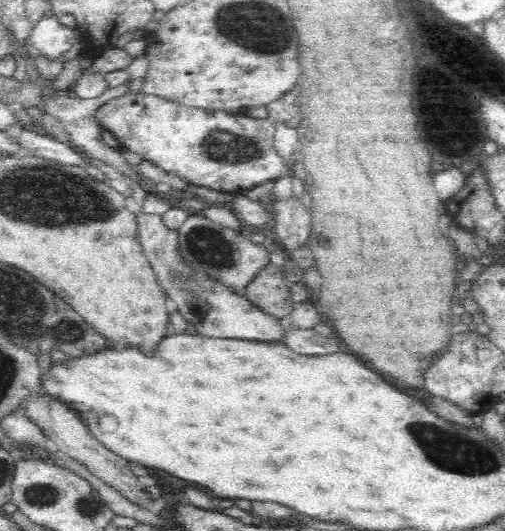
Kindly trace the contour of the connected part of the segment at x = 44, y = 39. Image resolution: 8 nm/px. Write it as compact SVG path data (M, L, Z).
M58 16L38 21L32 29L30 40L39 54L51 61L67 53L75 43L73 28L61 24Z

